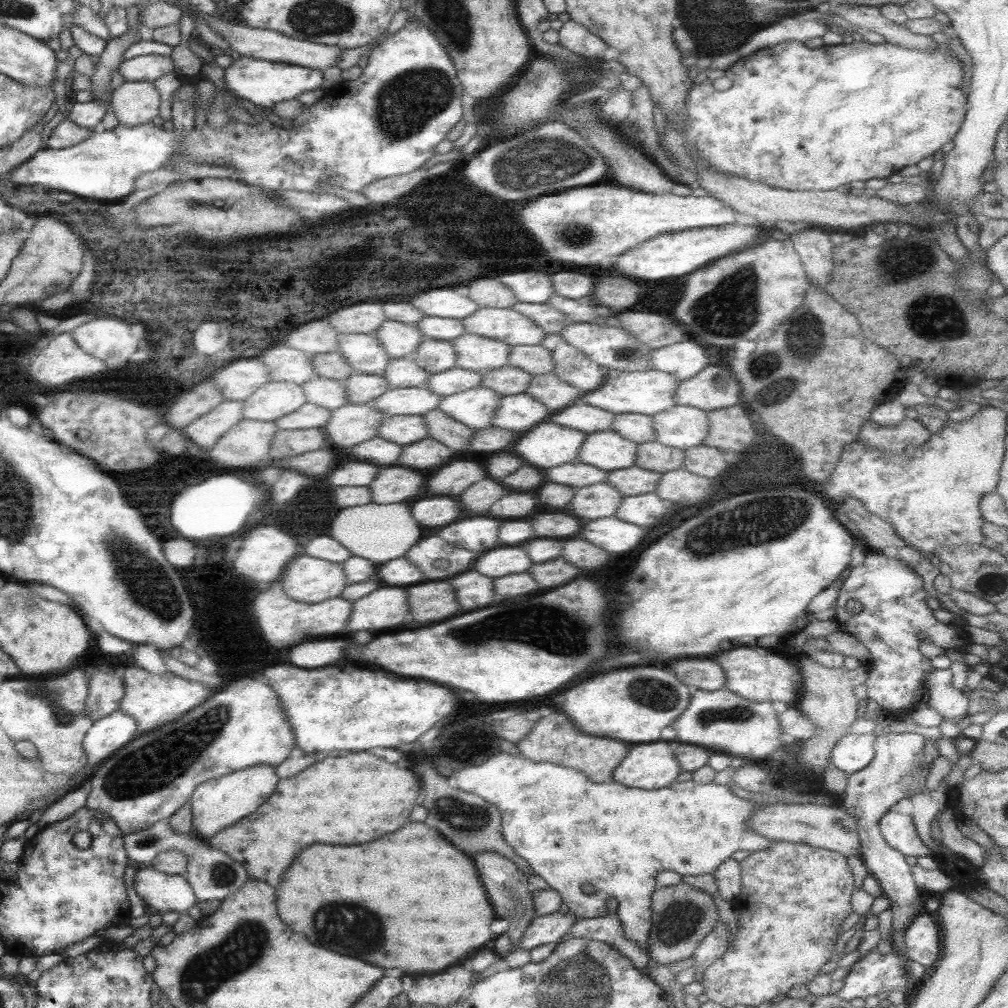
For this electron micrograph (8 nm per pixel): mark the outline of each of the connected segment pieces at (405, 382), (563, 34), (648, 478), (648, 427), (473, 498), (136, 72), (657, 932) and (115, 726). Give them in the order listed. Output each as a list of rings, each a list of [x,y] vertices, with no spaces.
[[[415,353],[390,359],[381,377],[385,377],[388,389],[424,387],[428,374],[415,365]]]
[[[568,20],[557,30],[557,36],[559,45],[564,49],[583,57],[585,60],[602,61],[606,45],[597,35],[591,34],[585,26]]]
[[[633,465],[621,470],[607,471],[603,481],[613,485],[621,496],[627,497],[653,492],[657,480],[659,480],[659,473],[649,472]]]
[[[630,413],[615,415],[609,429],[635,444],[653,441],[652,418],[649,416]]]
[[[489,478],[487,480],[477,480],[465,492],[455,496],[461,508],[469,510],[469,512],[483,512],[484,514],[484,511],[491,504],[497,502],[501,496],[505,496],[509,492],[501,484],[497,484],[495,480],[489,480]]]
[[[147,54],[147,56],[137,56],[130,60],[121,61],[117,72],[127,82],[153,82],[162,74],[173,70],[172,60],[168,56]]]
[[[683,883],[657,887],[650,898],[651,927],[646,939],[648,957],[658,965],[691,958],[699,942],[718,920],[712,898]]]
[[[119,709],[93,721],[81,740],[87,766],[91,770],[97,768],[111,753],[125,746],[135,736],[135,720]]]

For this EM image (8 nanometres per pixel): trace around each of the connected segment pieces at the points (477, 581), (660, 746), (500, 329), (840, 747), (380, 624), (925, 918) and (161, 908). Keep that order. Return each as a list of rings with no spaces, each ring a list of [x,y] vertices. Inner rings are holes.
[[[465,572],[451,578],[451,586],[457,592],[459,610],[477,610],[490,606],[493,599],[493,580],[477,572]]]
[[[675,741],[675,744],[667,742],[655,742],[655,744],[639,744],[633,746],[625,753],[621,762],[613,768],[611,780],[625,787],[633,787],[643,790],[655,790],[666,787],[675,781],[680,772],[693,772],[701,766],[705,766],[711,751],[700,746],[688,745]]]
[[[477,307],[460,320],[463,332],[497,339],[511,346],[539,345],[545,333],[529,318],[509,308]]]
[[[873,732],[843,735],[831,748],[831,766],[847,774],[861,772],[873,758],[873,742]]]
[[[379,588],[379,590],[373,590],[373,592],[369,592],[369,593],[368,593],[368,594],[367,594],[367,595],[366,595],[366,596],[363,596],[363,597],[361,597],[361,598],[359,598],[359,599],[357,599],[357,600],[355,600],[355,601],[351,601],[351,612],[349,612],[349,618],[347,618],[347,622],[346,622],[346,624],[345,624],[345,627],[344,627],[344,628],[345,628],[345,630],[353,630],[353,632],[349,632],[349,634],[352,634],[352,633],[354,633],[354,632],[359,632],[359,630],[381,630],[381,628],[393,628],[393,626],[399,626],[399,624],[401,624],[401,622],[403,622],[403,620],[407,620],[407,600],[405,600],[405,590],[401,590],[401,588]]]
[[[926,912],[913,918],[904,933],[904,952],[911,962],[920,964],[927,975],[941,953],[941,936],[933,918]]]
[[[147,865],[136,866],[133,890],[155,912],[185,914],[197,903],[185,878],[158,872]]]

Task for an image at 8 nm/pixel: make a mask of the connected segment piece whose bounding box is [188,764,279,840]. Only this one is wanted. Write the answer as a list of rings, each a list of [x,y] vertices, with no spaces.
[[[259,764],[201,782],[193,789],[188,800],[192,830],[206,840],[216,832],[235,824],[265,802],[267,796],[273,794],[278,780],[275,767]]]

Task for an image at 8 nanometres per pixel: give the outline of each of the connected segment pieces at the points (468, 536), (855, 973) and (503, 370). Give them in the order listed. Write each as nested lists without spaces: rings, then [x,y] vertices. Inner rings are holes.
[[[467,518],[441,528],[437,534],[453,544],[471,552],[487,552],[497,546],[499,520],[493,518]]]
[[[873,950],[860,955],[859,960],[851,964],[842,979],[843,986],[834,995],[839,1000],[849,1001],[877,996],[882,991],[899,990],[905,993],[912,985],[903,965],[901,956],[895,950],[889,954],[877,954]]]
[[[505,365],[495,370],[479,373],[479,386],[493,390],[500,397],[525,393],[530,384],[531,375],[519,368]]]

